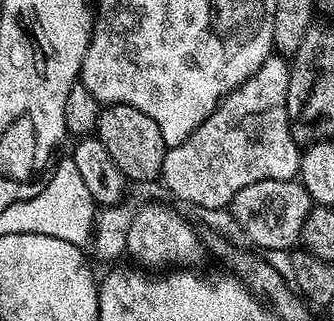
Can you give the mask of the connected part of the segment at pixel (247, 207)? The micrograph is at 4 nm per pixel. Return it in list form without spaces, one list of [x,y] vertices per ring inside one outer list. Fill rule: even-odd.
[[[299,179],[295,180],[263,180],[250,182],[250,186],[242,186],[238,194],[234,194],[230,205],[231,219],[238,223],[244,231],[249,245],[263,251],[289,251],[297,247],[300,231],[313,207],[310,194],[306,194]]]

